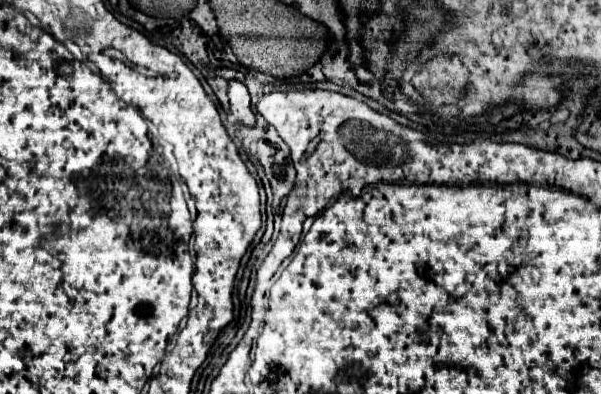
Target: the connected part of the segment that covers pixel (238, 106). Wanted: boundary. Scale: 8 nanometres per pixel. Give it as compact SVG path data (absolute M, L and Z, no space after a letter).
M237 79L229 81L229 101L231 101L231 115L233 115L235 123L243 123L249 127L255 125L255 113L251 111L249 91Z

